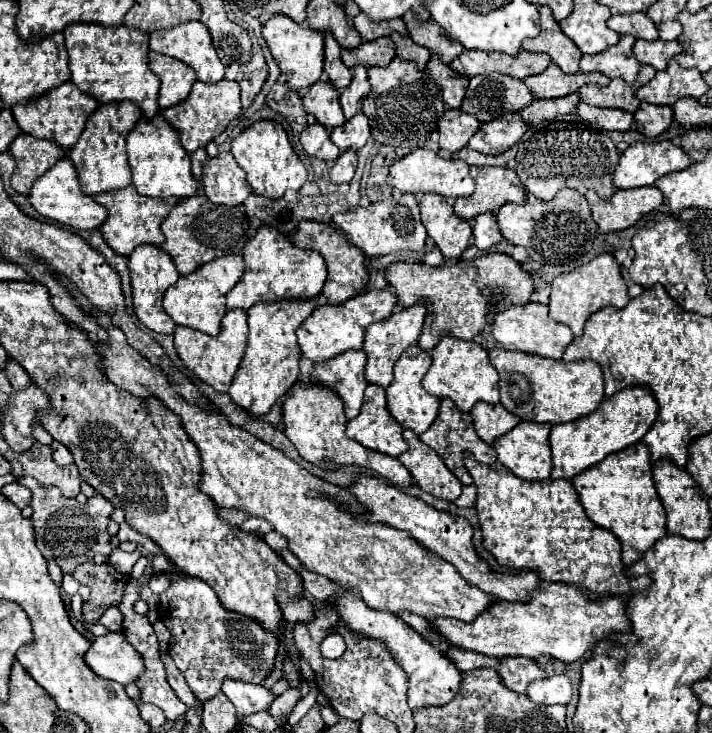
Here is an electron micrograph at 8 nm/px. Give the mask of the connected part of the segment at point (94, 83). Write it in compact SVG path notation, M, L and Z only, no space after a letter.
M74 23L72 27L64 29L66 37L66 51L70 57L70 81L86 95L94 97L100 105L116 103L116 101L132 101L138 105L146 119L152 119L160 105L158 105L158 85L156 79L148 71L148 37L142 31L132 31L130 27L100 27L100 25L80 25Z

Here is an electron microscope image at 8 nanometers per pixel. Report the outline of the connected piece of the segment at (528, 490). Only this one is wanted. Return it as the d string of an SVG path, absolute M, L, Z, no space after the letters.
M474 457L464 459L478 489L476 513L482 529L482 545L496 561L516 571L536 571L542 581L560 581L588 589L588 599L604 595L632 595L632 581L624 575L620 541L596 527L584 515L570 481L524 481L504 465L482 465Z

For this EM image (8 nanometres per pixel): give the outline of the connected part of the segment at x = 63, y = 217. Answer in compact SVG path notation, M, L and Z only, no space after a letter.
M62 157L54 167L50 167L42 177L38 177L34 181L34 185L28 193L28 201L42 217L68 225L72 229L92 231L92 229L98 229L100 223L104 223L104 219L106 219L104 207L100 207L98 203L94 203L92 197L88 197L80 191L76 169L68 157Z

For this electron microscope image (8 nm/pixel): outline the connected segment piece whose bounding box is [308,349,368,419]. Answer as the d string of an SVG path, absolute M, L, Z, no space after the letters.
M346 351L332 359L318 361L312 367L310 383L322 383L324 387L332 389L344 401L344 413L348 419L354 419L362 407L362 395L368 385L364 377L366 353L360 351Z

